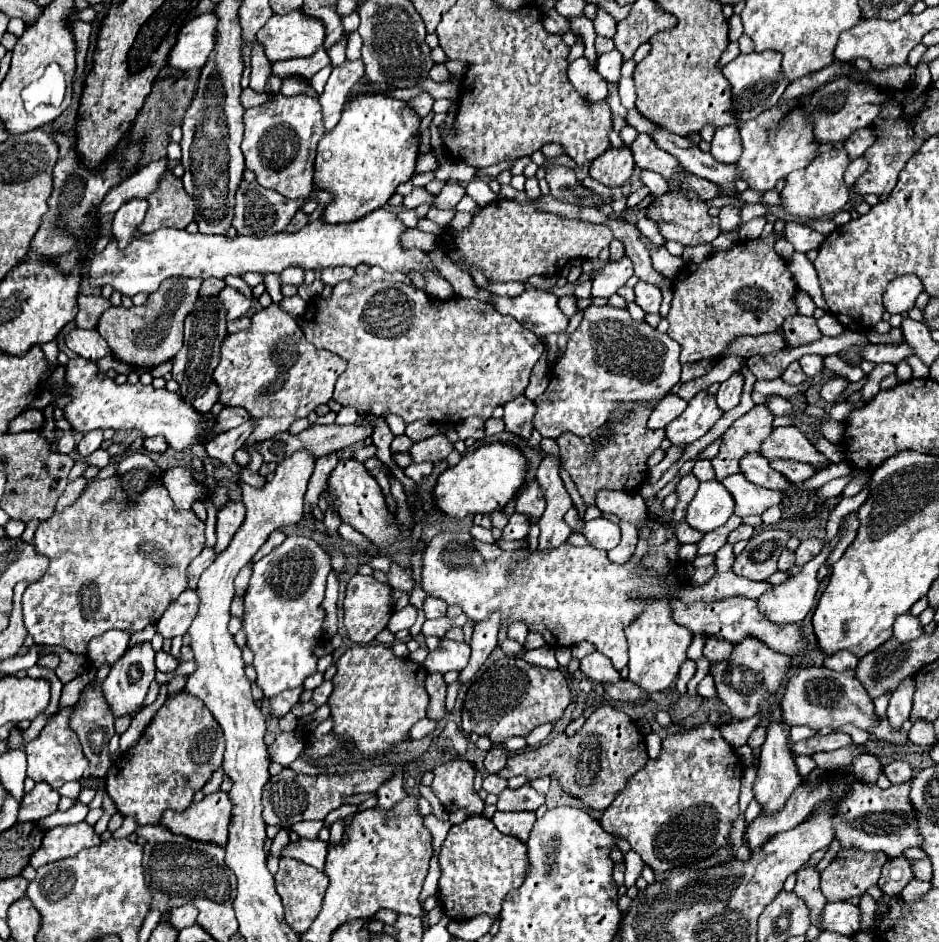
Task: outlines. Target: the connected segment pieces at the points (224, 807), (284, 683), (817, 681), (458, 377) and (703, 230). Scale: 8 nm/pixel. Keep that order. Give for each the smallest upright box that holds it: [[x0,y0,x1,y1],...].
[[162,790,234,846],[244,536,330,698],[780,666,882,732],[298,266,544,426],[646,190,720,246]]

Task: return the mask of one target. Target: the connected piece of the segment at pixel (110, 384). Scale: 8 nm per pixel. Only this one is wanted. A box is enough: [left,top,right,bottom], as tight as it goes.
[64,358,218,450]

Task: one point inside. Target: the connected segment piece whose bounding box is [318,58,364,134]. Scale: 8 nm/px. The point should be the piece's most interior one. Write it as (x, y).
(343, 77)

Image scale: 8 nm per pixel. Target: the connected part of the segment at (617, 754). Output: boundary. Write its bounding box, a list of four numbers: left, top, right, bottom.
[498,706,646,810]

